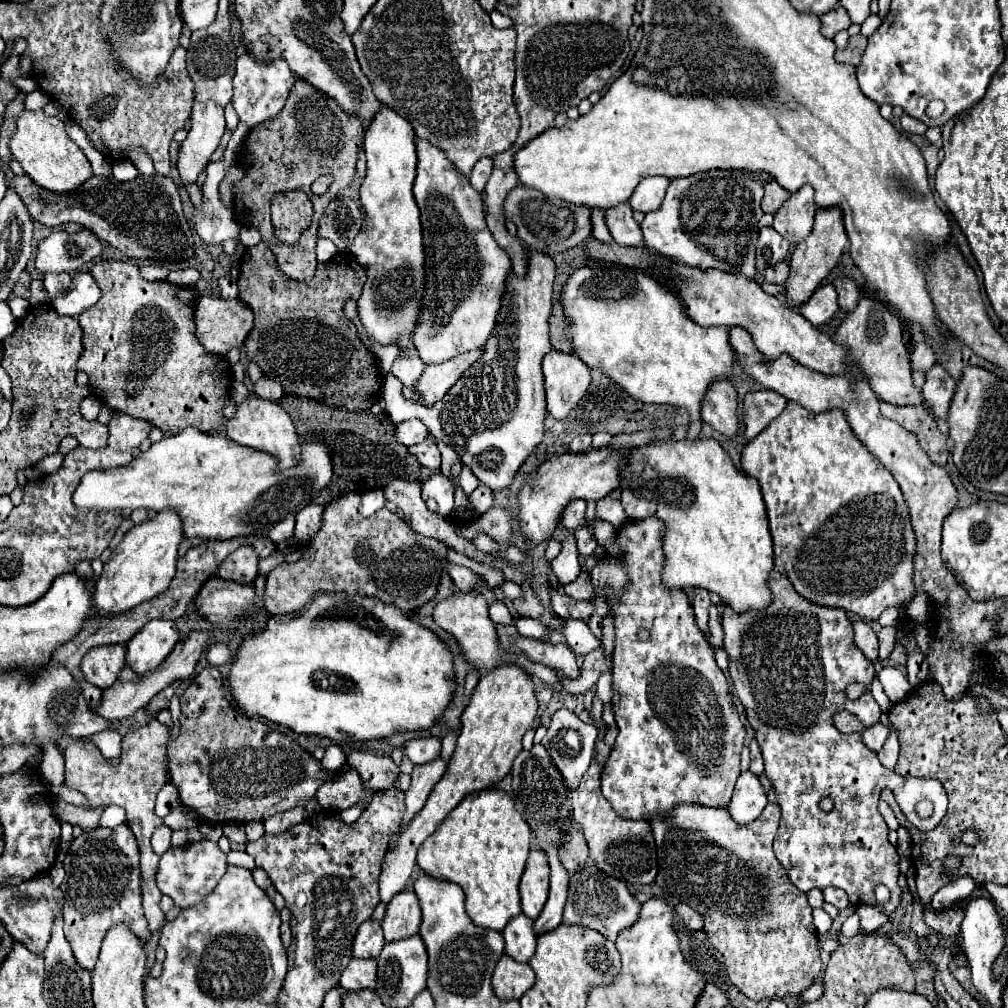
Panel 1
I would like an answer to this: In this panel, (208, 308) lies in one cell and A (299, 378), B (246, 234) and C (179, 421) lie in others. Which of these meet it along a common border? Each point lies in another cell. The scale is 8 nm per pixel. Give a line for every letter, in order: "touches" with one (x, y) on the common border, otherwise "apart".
A: touches (253, 320)
B: apart
C: touches (196, 335)

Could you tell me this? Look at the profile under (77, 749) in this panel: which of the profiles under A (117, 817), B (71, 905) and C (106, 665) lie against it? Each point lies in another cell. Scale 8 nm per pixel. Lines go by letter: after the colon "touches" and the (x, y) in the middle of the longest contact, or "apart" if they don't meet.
A: touches (120, 808)
B: touches (141, 875)
C: apart

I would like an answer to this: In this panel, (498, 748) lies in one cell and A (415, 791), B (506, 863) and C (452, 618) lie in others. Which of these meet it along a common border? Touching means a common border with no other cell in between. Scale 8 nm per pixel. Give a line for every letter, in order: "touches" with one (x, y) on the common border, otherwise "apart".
A: touches (421, 809)
B: touches (443, 819)
C: touches (506, 663)

